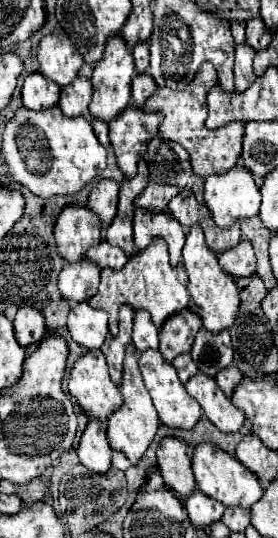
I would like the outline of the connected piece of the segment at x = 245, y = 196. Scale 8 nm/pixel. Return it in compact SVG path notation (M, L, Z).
M235 166L233 172L227 172L225 176L207 176L205 178L205 206L211 210L213 222L219 228L231 228L235 222L257 216L259 204L261 204L259 188L257 188L253 176L249 176L249 172L245 172L243 166Z

